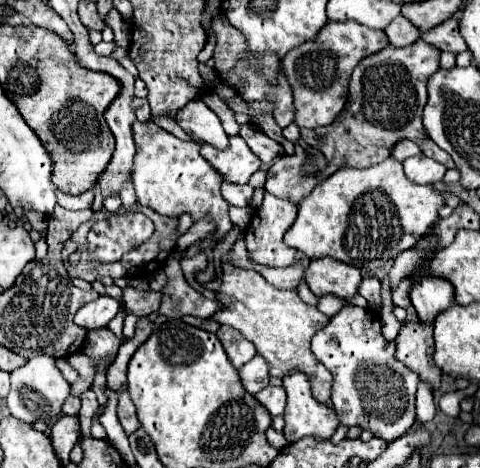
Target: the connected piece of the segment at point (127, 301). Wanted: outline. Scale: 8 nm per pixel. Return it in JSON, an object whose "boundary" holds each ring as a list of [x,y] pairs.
{"boundary":[[[133,287],[123,289],[123,309],[127,313],[133,313],[137,317],[147,317],[151,313],[157,313],[161,305],[161,293],[155,291],[139,291]]]}

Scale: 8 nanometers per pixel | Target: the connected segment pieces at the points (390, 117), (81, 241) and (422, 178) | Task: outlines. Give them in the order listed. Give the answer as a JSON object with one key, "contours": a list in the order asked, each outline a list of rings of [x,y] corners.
{"contours":[[[[415,41],[413,45],[407,47],[393,47],[387,45],[385,49],[381,49],[379,53],[373,53],[369,57],[365,57],[353,71],[351,75],[351,83],[349,83],[349,99],[347,99],[347,107],[345,111],[327,127],[319,127],[319,129],[301,129],[301,139],[305,139],[307,145],[319,149],[325,159],[327,159],[327,167],[319,173],[309,175],[303,173],[275,173],[275,163],[267,171],[267,183],[265,189],[277,197],[289,199],[299,203],[317,183],[325,181],[327,177],[331,177],[335,171],[339,171],[341,167],[355,167],[355,169],[365,169],[371,165],[377,165],[381,161],[387,159],[387,151],[403,141],[415,141],[421,143],[425,139],[423,135],[423,125],[421,125],[421,115],[423,115],[423,107],[427,103],[427,79],[431,77],[431,73],[435,73],[439,69],[439,51],[431,45],[427,45],[425,41]]],[[[89,221],[89,223],[83,223],[83,225],[81,225],[73,235],[71,235],[71,239],[73,239],[73,241],[77,241],[77,245],[79,245],[79,251],[81,251],[81,253],[85,253],[85,251],[87,251],[87,245],[85,245],[85,243],[87,243],[87,231],[91,229],[91,224],[91,221]]],[[[425,155],[411,157],[411,159],[403,161],[403,167],[405,167],[405,175],[413,183],[435,183],[435,181],[441,181],[445,171],[447,171],[441,163],[437,163],[435,159],[429,159]]]]}

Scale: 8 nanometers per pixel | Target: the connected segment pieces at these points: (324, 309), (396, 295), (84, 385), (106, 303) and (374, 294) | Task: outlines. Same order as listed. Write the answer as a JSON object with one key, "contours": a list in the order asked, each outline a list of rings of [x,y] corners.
{"contours":[[[[323,295],[323,297],[319,297],[317,309],[319,309],[323,315],[333,317],[343,305],[345,305],[345,303],[343,303],[339,297],[335,297],[335,295]]],[[[403,279],[397,287],[393,287],[393,305],[395,307],[409,307],[411,305],[411,301],[409,299],[409,287],[411,285],[411,281],[409,279]]],[[[73,355],[69,357],[69,363],[79,371],[79,379],[71,385],[71,393],[81,397],[81,393],[91,389],[93,375],[97,371],[97,363],[93,361],[93,357],[87,357],[87,355]]],[[[101,295],[99,299],[83,305],[77,313],[75,313],[75,323],[87,331],[95,331],[95,329],[103,329],[107,327],[107,323],[117,315],[119,311],[119,301]]],[[[363,277],[361,279],[361,285],[359,285],[359,293],[367,299],[369,305],[375,303],[381,303],[381,293],[379,293],[381,285],[379,285],[379,279],[377,277]]]]}

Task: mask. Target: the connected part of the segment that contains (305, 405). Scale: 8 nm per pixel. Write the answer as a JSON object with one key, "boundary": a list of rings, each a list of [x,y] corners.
{"boundary":[[[297,369],[289,371],[283,377],[283,387],[287,391],[287,407],[283,413],[285,439],[289,443],[305,435],[329,439],[339,427],[339,417],[331,405],[323,405],[313,399],[307,377]]]}

